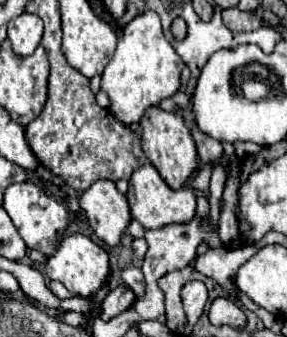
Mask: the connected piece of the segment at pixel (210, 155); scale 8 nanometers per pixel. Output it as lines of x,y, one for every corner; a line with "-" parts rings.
193,123
193,127
191,127
191,135
193,135
195,143
197,143
197,151
199,151
201,165
203,165
203,163
213,163
215,159
221,157
221,153
223,153
221,143
215,141
215,139
211,139
211,137
205,135
203,131
199,131
199,127
197,127
195,123

